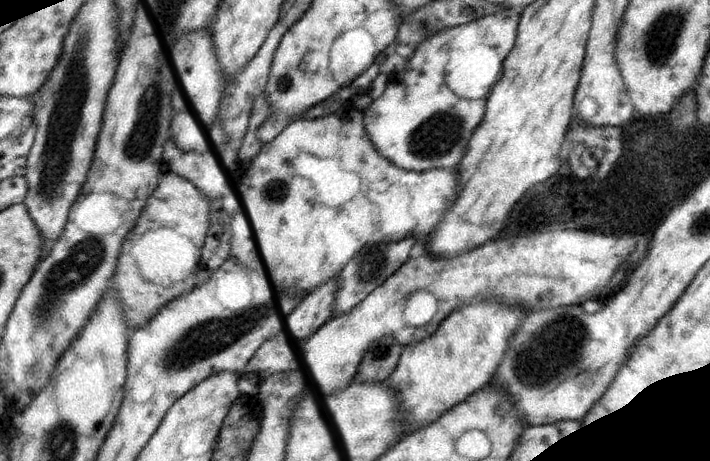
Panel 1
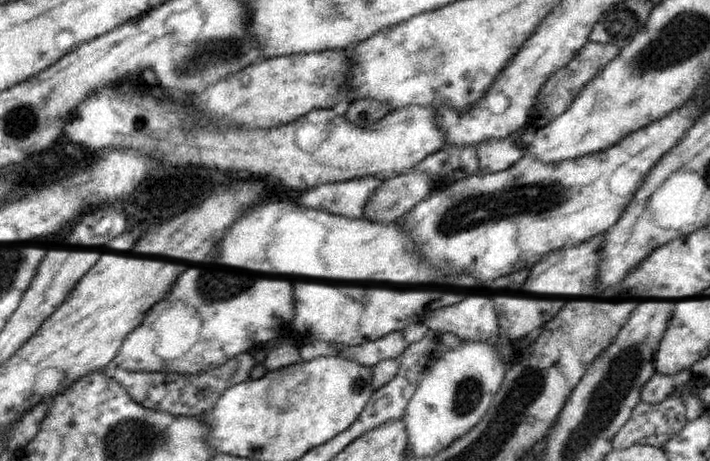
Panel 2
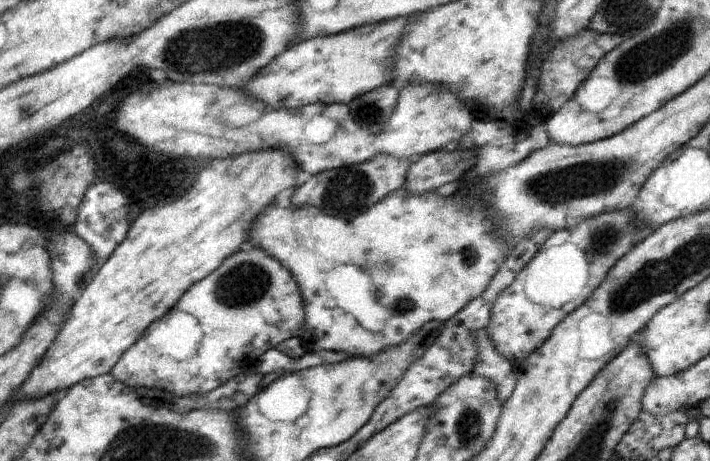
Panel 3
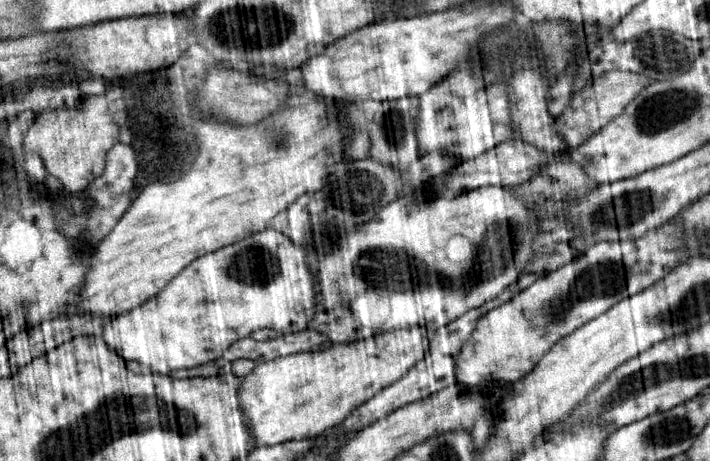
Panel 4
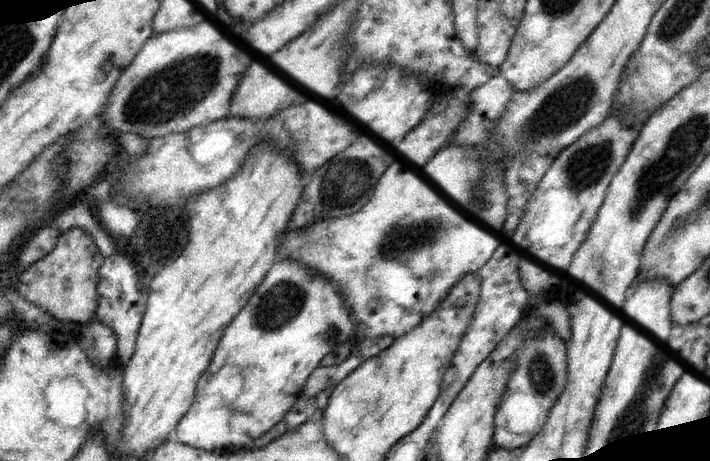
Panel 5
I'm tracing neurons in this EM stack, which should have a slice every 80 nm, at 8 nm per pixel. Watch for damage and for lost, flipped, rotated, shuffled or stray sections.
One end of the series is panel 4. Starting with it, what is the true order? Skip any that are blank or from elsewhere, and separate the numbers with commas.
4, 5, 3, 1, 2

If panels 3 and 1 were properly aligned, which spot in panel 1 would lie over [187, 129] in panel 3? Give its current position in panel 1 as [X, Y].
[536, 260]

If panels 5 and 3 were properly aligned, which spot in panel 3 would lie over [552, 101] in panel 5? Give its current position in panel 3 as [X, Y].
[593, 165]

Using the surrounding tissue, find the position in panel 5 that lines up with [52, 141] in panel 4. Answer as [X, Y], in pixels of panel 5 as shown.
[48, 288]

